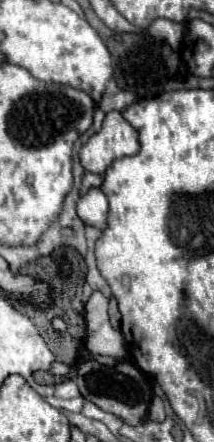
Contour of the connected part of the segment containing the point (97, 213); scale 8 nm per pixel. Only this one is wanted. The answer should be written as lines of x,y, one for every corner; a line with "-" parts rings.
91,188
87,194
81,196
81,200
77,202
77,216
89,224
95,226
99,230
105,228
105,216
109,210
109,202
107,196
101,190

